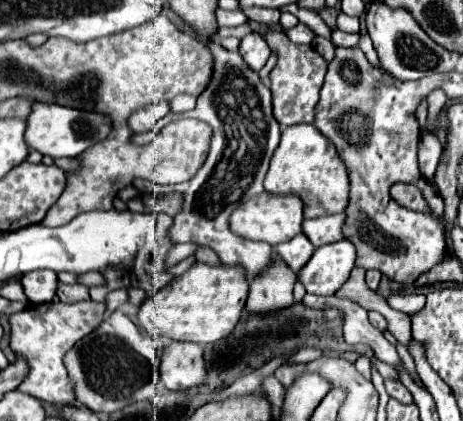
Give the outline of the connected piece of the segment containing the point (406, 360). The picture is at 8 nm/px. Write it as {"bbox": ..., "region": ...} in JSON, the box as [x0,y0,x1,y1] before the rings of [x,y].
{"bbox":[396,343,426,388],"region":[[[397,343],[396,350],[403,363],[404,368],[413,377],[417,385],[419,385],[422,388],[426,388],[417,374],[414,360],[412,356],[410,355],[410,353],[408,352],[407,347],[402,345],[401,343]]]}

